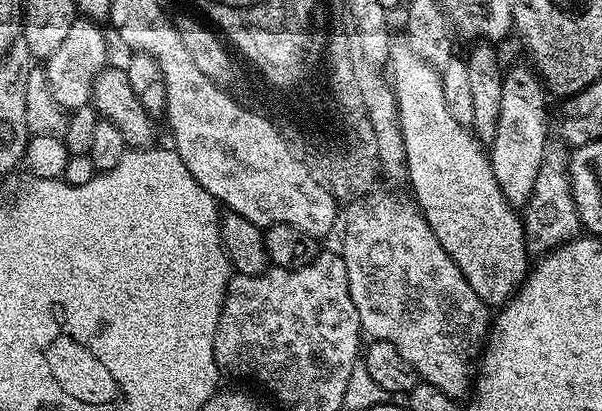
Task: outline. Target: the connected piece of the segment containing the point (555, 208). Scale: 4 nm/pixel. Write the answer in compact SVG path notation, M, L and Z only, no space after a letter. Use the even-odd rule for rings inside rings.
M551 143L547 147L540 162L540 171L536 174L536 186L532 186L532 198L526 204L522 216L526 250L534 258L541 258L553 248L559 248L580 230L578 211L570 185L570 152L561 143L558 144Z

